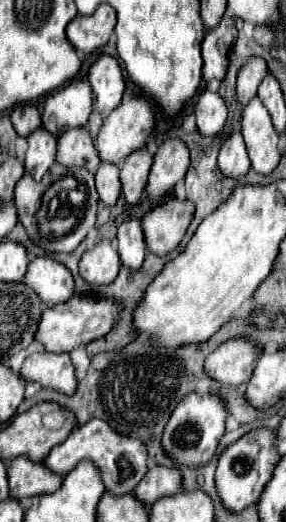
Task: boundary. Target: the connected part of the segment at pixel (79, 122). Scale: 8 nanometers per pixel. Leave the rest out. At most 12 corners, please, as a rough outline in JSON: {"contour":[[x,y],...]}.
{"contour":[[72,80],[50,94],[42,126],[54,136],[88,124],[92,88]]}

